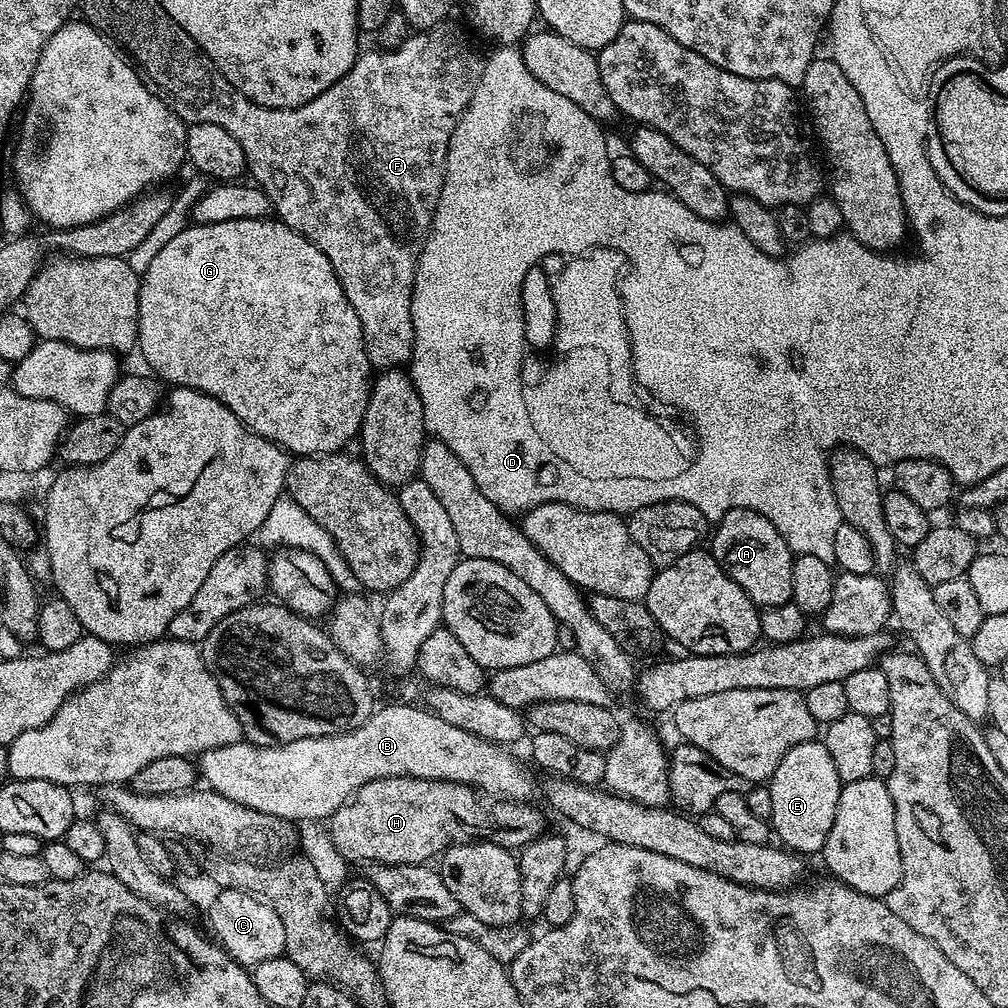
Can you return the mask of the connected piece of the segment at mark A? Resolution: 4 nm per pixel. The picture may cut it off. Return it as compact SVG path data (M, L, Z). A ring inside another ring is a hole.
M735 508L724 515L711 533L710 551L722 570L760 608L792 603L792 561L794 553L778 530L762 514L749 508Z

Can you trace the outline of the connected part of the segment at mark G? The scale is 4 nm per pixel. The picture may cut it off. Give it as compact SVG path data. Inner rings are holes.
M278 218L231 220L213 224L189 223L174 238L170 238L170 242L162 246L162 250L158 250L154 262L150 262L150 266L143 272L138 314L138 352L144 355L145 362L153 368L151 371L161 381L169 380L169 385L193 388L205 392L207 396L213 396L215 400L225 404L251 432L273 440L293 457L329 456L331 452L347 449L347 444L357 439L360 423L366 414L370 387L370 365L358 314L354 314L354 306L350 306L342 290L342 282L338 282L338 274L334 274L330 258L326 258L326 254L322 254L322 250L318 250L314 242L310 242L303 234L286 226Z

